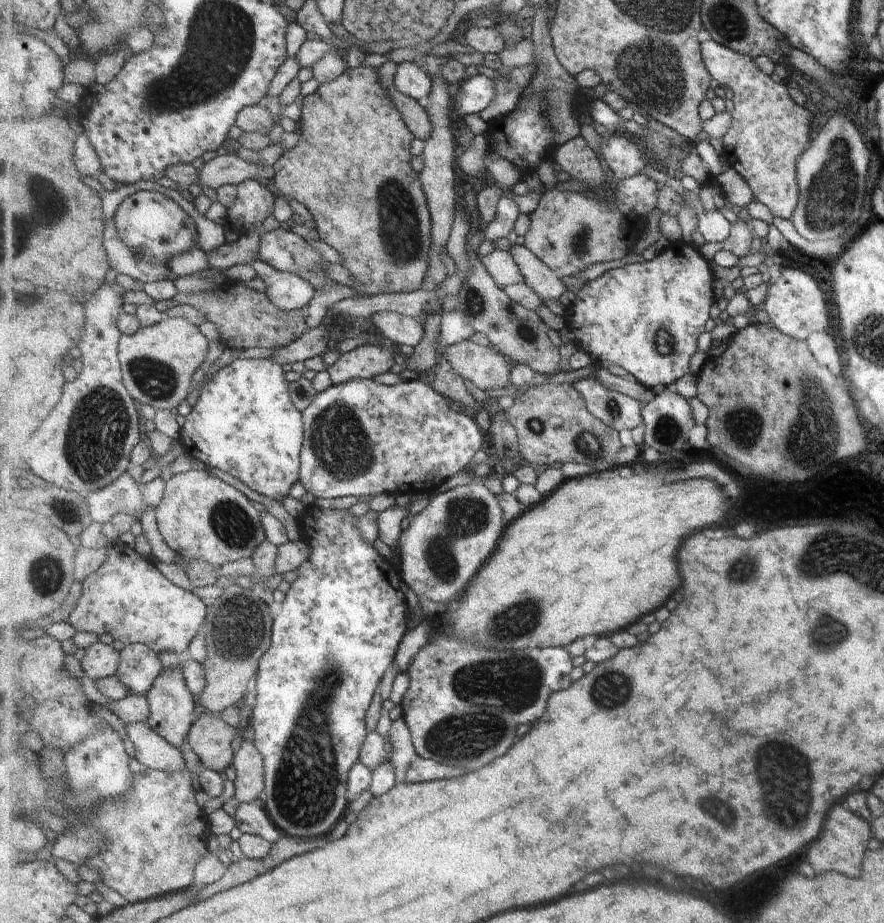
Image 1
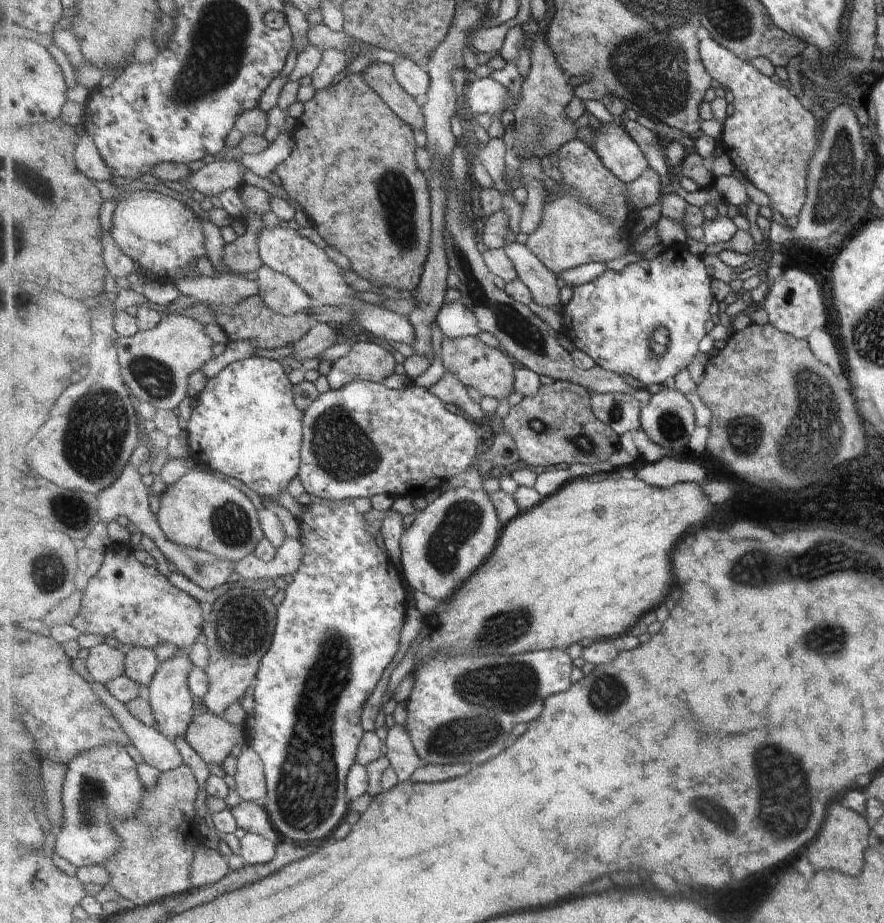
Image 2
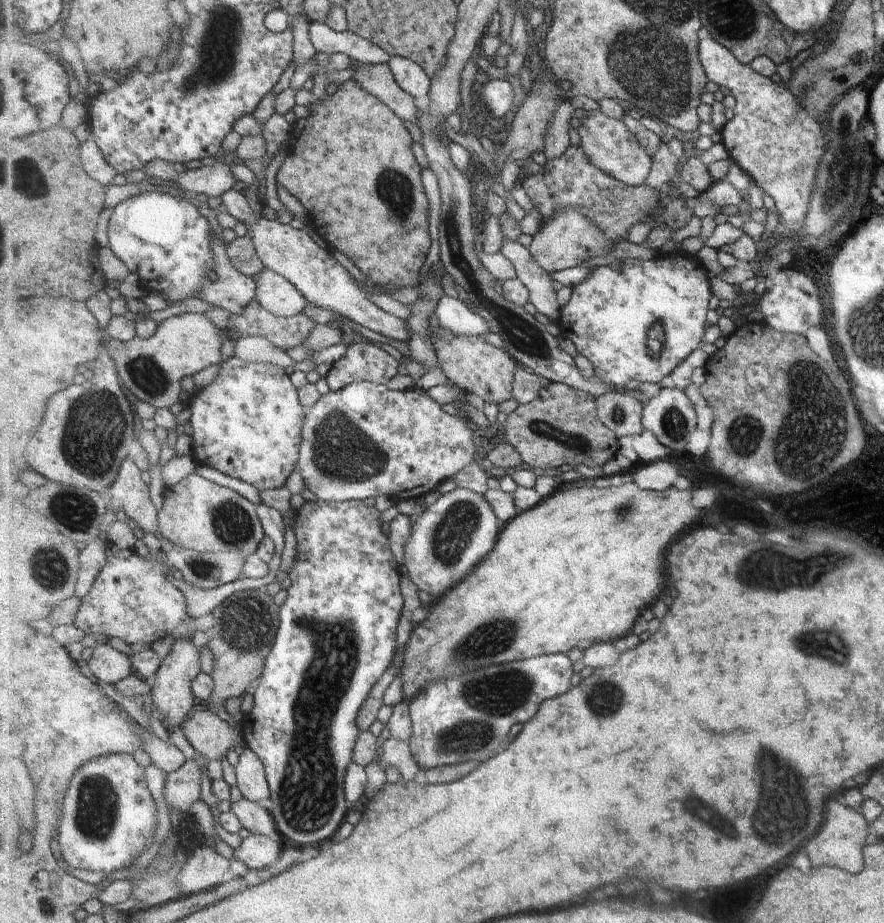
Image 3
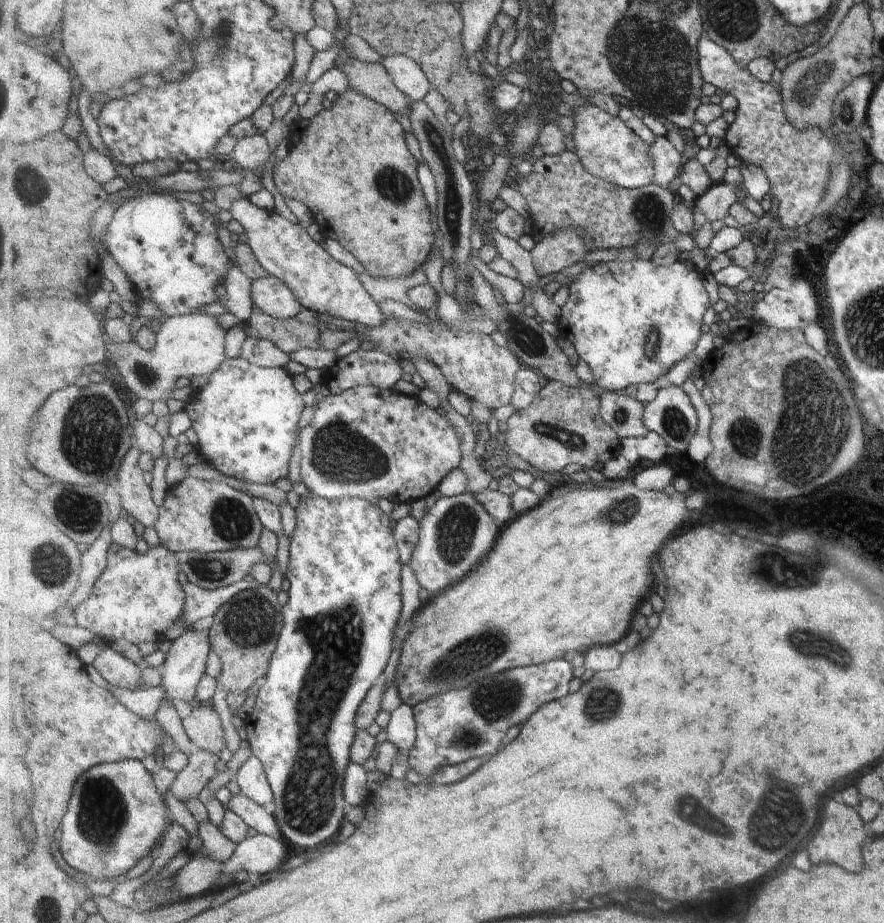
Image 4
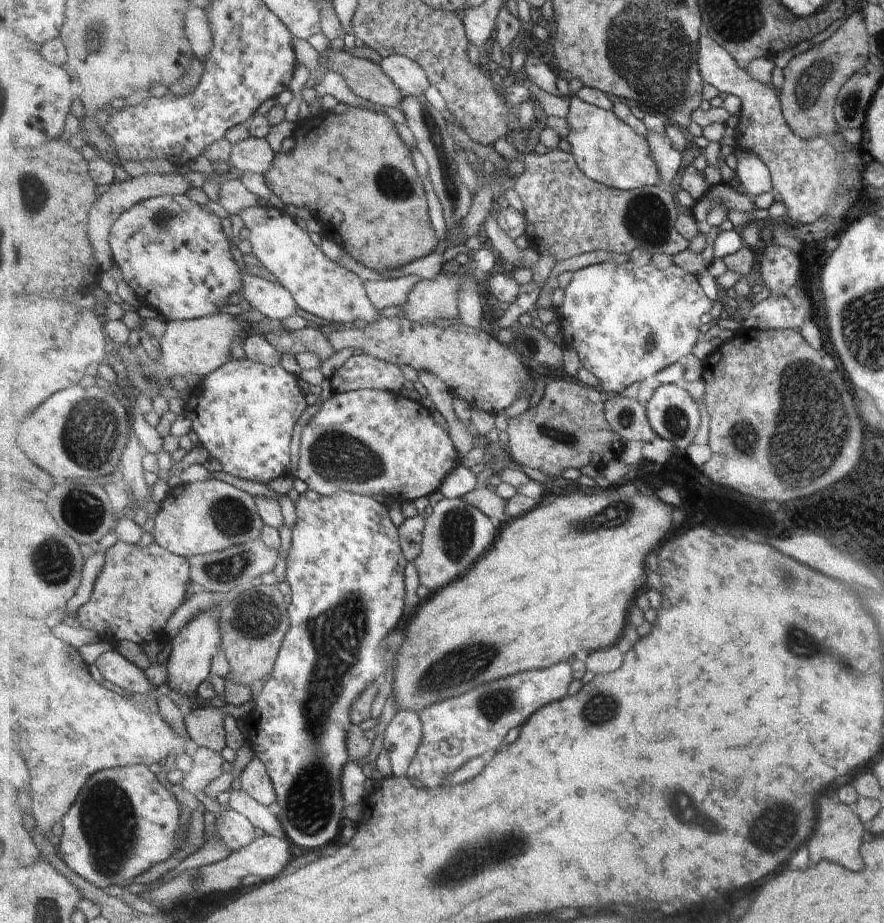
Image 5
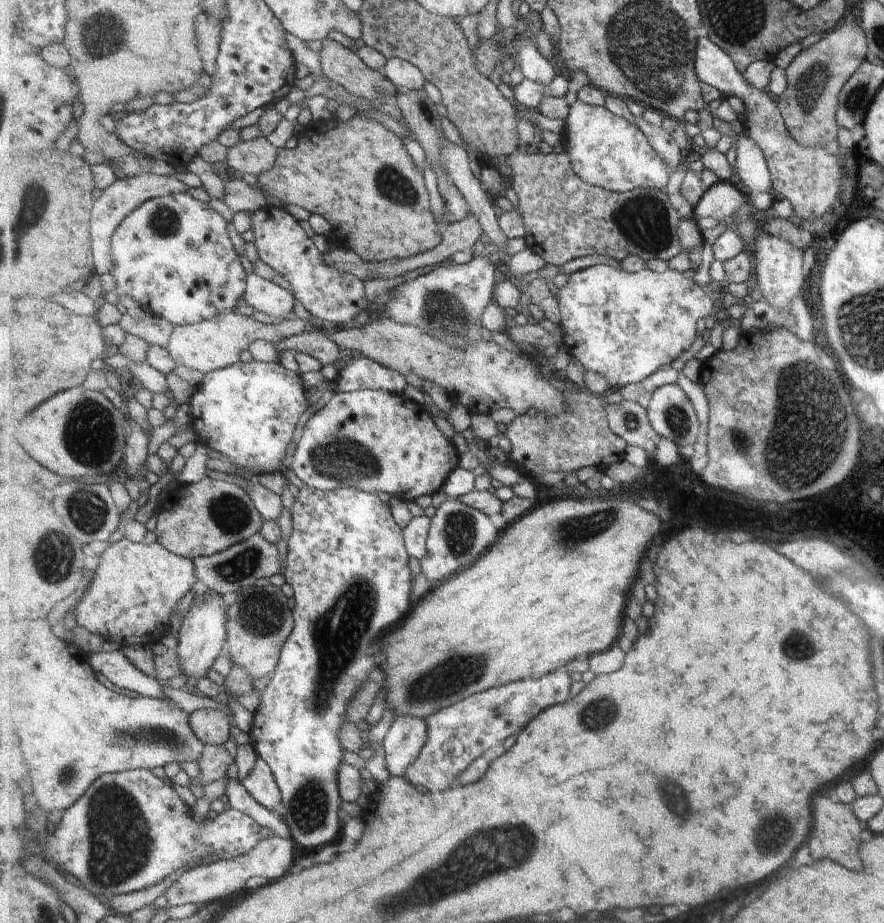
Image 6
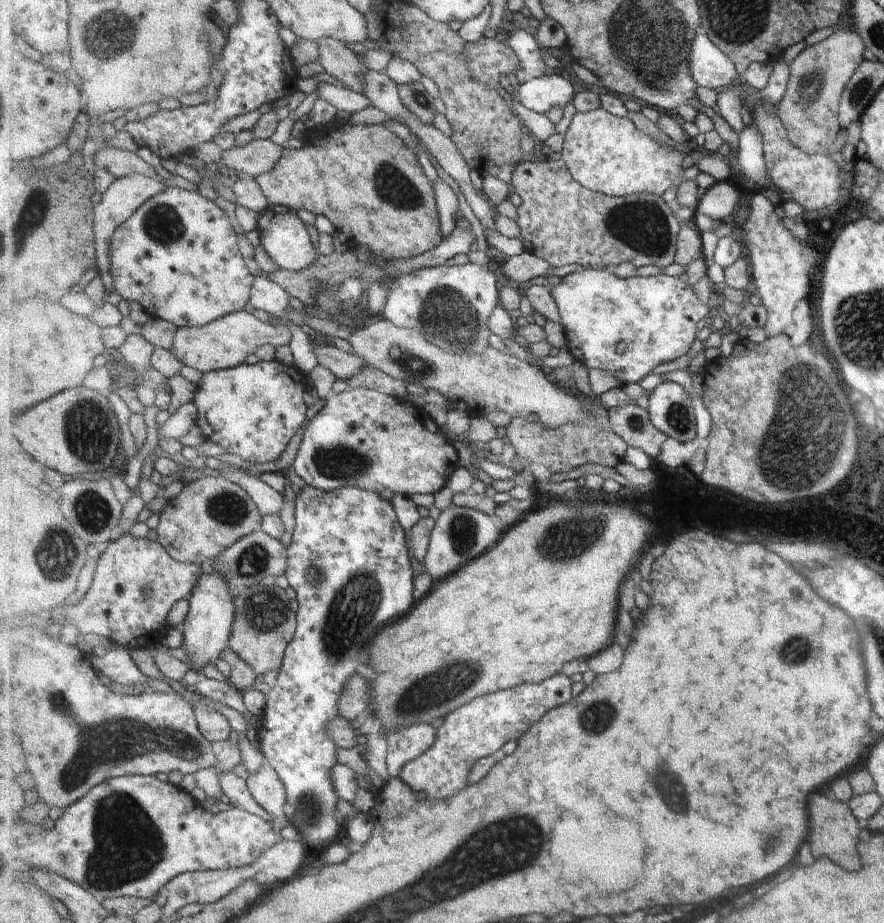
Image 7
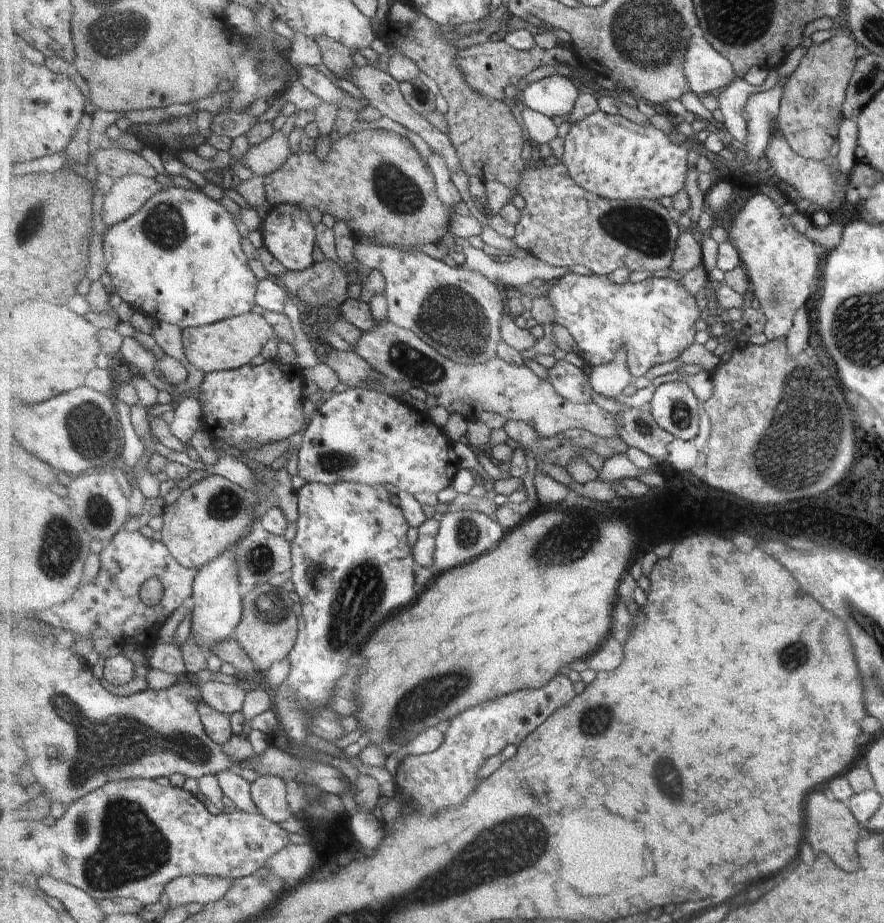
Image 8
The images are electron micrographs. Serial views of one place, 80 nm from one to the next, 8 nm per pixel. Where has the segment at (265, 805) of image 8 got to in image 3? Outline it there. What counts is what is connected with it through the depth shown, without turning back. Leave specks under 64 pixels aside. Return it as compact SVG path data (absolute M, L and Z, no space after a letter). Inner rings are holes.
M245 746L239 757L235 775L242 796L256 803L271 798L264 762L248 746Z

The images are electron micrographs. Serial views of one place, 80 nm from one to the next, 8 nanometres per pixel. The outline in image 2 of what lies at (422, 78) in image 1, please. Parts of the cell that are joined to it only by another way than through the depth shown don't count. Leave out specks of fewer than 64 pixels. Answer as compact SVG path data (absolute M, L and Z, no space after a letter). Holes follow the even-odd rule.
M409 57L399 59L394 65L394 75L399 84L411 96L427 95L430 89L430 76L423 66L413 62Z

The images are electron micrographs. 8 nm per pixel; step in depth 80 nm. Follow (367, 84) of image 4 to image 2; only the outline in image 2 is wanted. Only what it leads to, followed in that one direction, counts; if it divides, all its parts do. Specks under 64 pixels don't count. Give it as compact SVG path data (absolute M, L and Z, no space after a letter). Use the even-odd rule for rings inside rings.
M373 63L363 71L364 78L380 94L384 101L415 130L426 129L426 116L422 106L417 104L394 75L394 66L385 63Z

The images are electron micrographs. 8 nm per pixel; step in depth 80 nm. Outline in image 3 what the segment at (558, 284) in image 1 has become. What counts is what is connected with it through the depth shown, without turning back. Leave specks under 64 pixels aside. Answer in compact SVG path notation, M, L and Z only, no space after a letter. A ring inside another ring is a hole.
M505 237L500 250L516 268L518 279L527 286L530 302L538 315L545 321L560 320L562 307L557 302L557 294L553 288L550 272L547 272L531 254L530 248Z

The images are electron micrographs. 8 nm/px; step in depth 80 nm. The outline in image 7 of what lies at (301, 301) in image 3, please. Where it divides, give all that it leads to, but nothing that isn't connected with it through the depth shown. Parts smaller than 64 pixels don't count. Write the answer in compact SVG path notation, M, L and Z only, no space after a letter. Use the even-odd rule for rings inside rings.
M257 276L254 286L251 286L250 304L255 309L261 309L274 317L290 309L291 294L279 284L272 282L267 277Z

